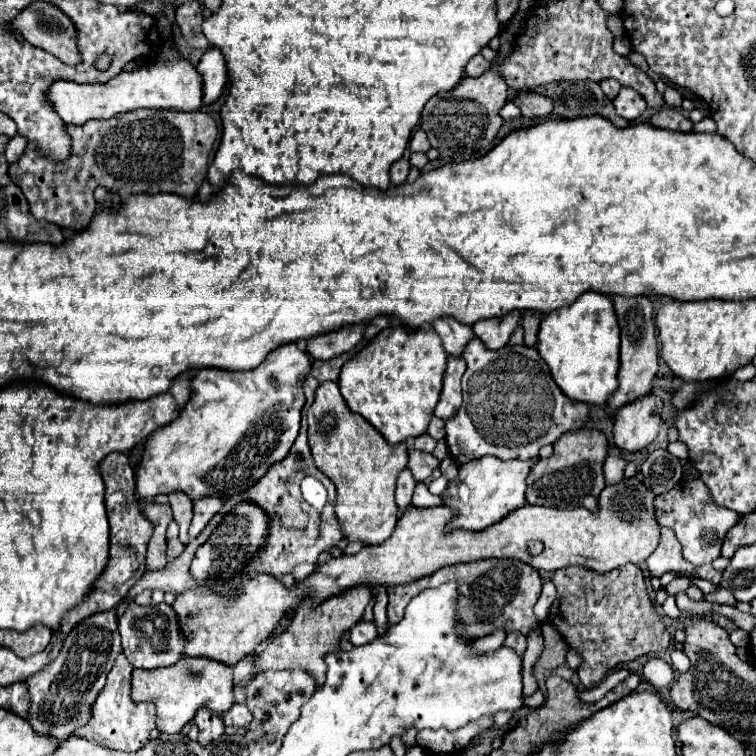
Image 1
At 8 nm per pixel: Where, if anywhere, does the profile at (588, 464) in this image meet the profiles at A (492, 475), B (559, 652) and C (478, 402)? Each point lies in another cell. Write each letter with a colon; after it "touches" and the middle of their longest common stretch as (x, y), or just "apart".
A: touches (526, 481)
B: apart
C: touches (565, 432)

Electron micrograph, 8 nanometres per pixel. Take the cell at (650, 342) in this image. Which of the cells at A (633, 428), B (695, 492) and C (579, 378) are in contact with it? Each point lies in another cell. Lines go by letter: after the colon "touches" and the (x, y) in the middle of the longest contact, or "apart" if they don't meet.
A: touches (630, 401)
B: apart
C: touches (619, 350)

